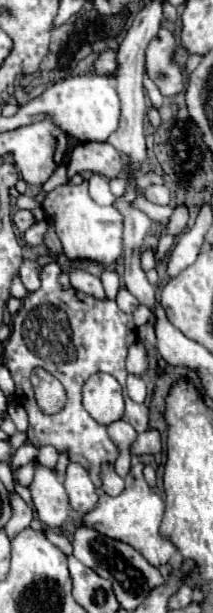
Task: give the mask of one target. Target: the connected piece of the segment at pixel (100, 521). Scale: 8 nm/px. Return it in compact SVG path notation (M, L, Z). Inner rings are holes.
M137 463L131 467L127 479L125 479L125 489L121 495L117 497L109 497L109 495L101 495L99 503L93 511L89 511L83 517L83 523L87 527L97 529L99 533L111 537L111 539L119 539L127 545L131 545L133 549L137 549L153 567L165 565L169 563L169 559L177 553L177 547L173 545L173 541L169 537L161 535L161 519L165 513L165 503L163 499L145 483L143 473L141 473L143 465Z

